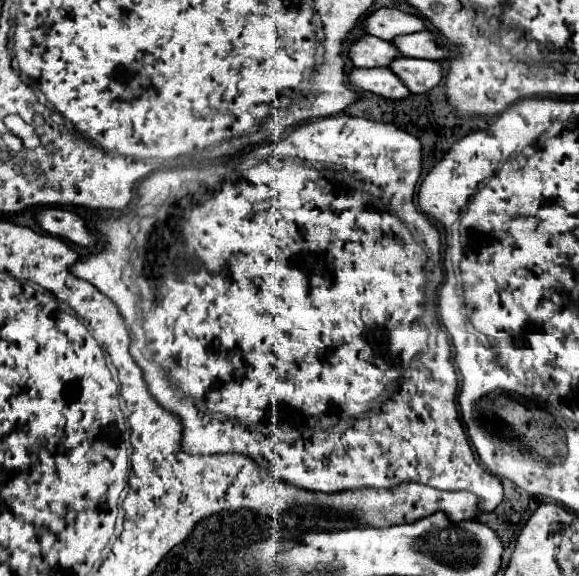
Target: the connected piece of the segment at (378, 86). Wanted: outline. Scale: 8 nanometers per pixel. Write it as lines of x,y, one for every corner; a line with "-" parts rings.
354,68
350,72
350,84
362,92
372,92
390,100
406,98
410,94
402,80
388,68

